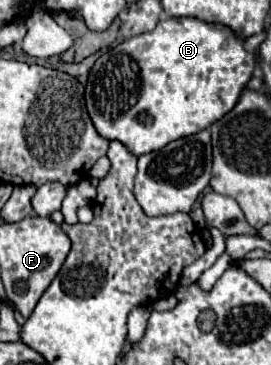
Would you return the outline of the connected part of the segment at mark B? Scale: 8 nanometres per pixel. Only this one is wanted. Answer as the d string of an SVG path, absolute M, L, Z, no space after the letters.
M171 17L157 23L149 33L125 39L103 53L91 67L85 85L85 107L97 133L109 141L121 141L129 153L145 155L167 143L199 133L229 113L255 69L255 55L245 51L243 39L231 29L193 17Z

